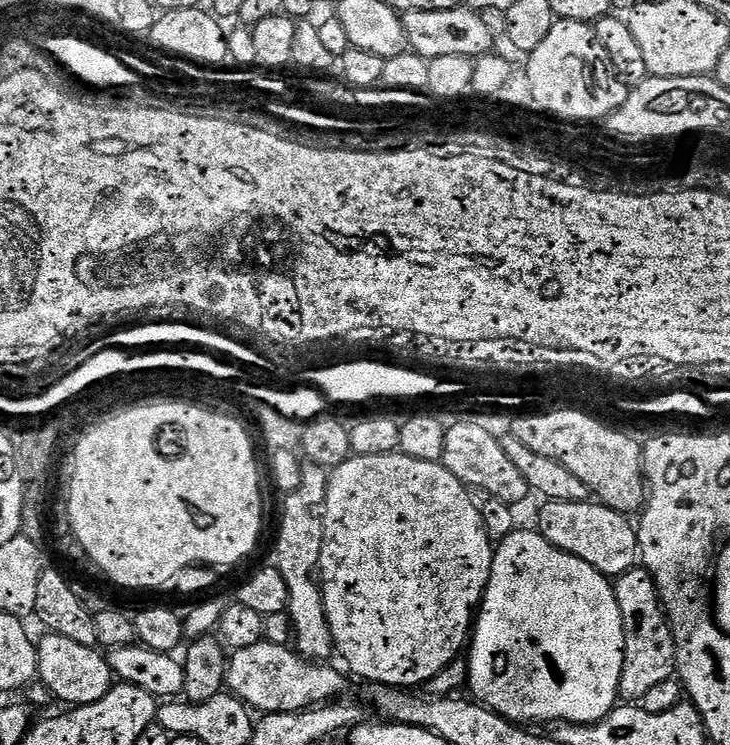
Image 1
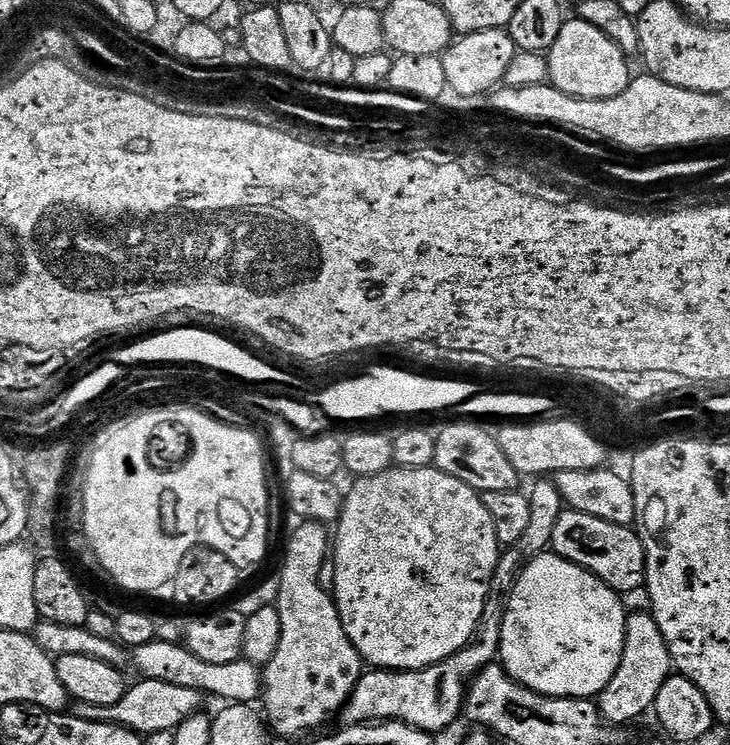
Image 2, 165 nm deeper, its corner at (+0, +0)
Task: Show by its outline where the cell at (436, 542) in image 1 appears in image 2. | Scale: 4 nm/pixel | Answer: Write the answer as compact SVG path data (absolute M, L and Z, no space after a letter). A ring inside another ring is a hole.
M393 466L378 476L365 476L357 479L355 483L352 493L350 490L344 497L343 512L334 528L334 559L337 570L331 591L334 593L338 614L342 618L342 626L350 642L358 650L360 659L373 669L386 668L394 672L413 672L441 664L446 658L463 653L473 643L476 627L480 624L484 607L492 592L494 570L498 566L502 551L498 534L494 534L494 518L490 518L490 510L486 510L483 495L466 486L466 482L458 482L458 478L450 478L450 474L438 470L435 466L431 468Z

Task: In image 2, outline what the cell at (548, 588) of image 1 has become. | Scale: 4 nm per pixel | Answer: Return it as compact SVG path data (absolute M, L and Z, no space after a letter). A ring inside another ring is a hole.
M549 550L533 556L521 568L516 583L506 596L504 618L500 621L499 663L512 679L543 696L579 700L599 697L610 678L614 678L624 649L629 613L624 612L620 600L623 600L621 593L555 552Z

